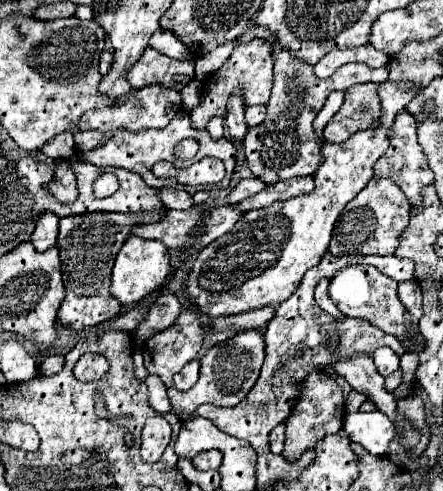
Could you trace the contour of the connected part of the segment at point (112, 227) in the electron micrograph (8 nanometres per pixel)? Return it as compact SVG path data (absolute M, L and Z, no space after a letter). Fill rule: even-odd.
M138 212L138 214L80 214L60 218L60 234L58 234L58 250L62 260L62 278L66 296L58 310L58 322L70 330L84 330L100 324L102 320L114 318L122 304L110 294L110 276L112 264L122 248L124 240L130 236L134 224L156 222L164 216L164 212Z

